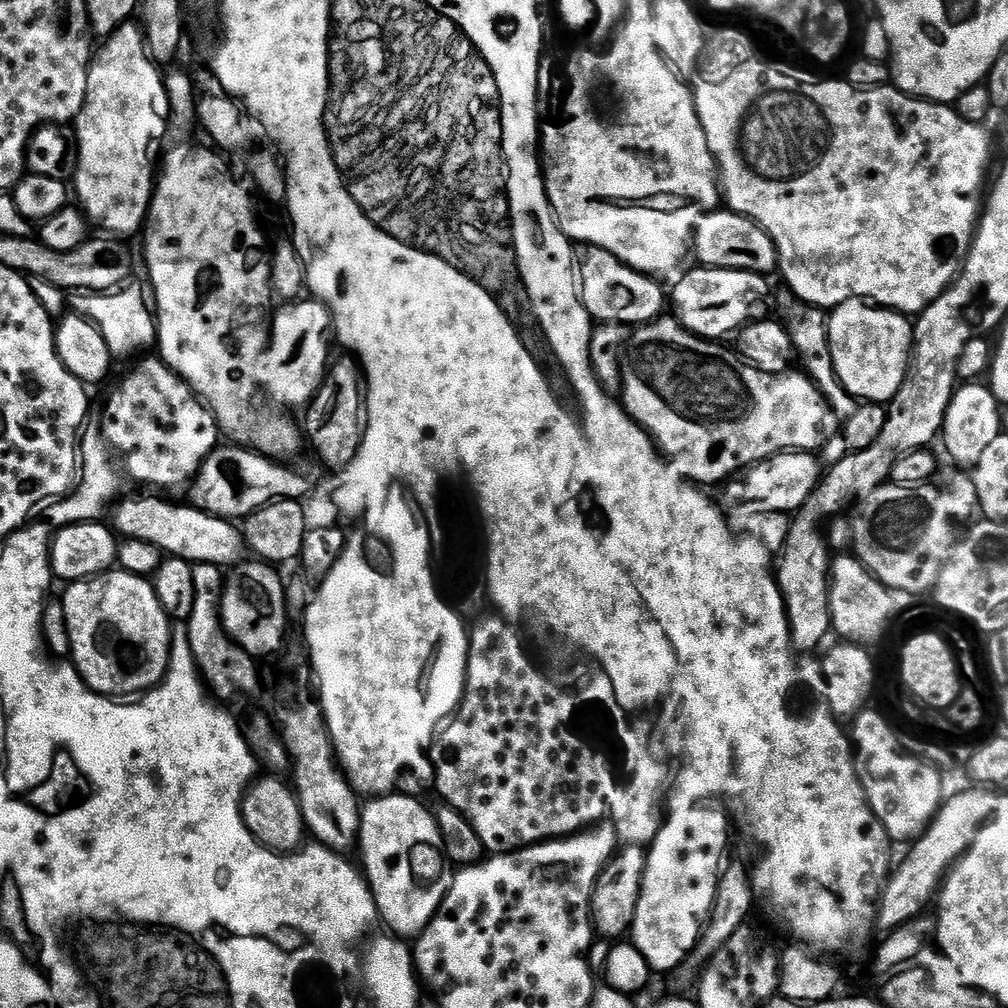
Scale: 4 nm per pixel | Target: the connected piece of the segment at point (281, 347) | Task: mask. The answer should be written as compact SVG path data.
M315 298L297 299L295 302L288 302L283 305L284 309L277 311L270 320L270 339L268 342L267 349L262 357L262 384L265 389L268 388L281 400L284 404L301 404L301 406L307 405L311 401L312 397L316 395L316 391L324 385L325 375L330 367L330 359L328 360L328 340L330 344L330 333L333 331L332 316L328 313L327 308Z

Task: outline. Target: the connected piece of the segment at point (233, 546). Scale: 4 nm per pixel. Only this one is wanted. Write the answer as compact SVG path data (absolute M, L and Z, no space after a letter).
M136 496L133 500L123 500L121 499L115 505L115 508L117 507L116 524L114 523L115 531L121 537L150 542L154 546L158 546L161 553L165 555L180 557L184 561L195 564L212 564L221 568L232 568L241 563L245 557L243 554L246 553L246 543L241 529L225 518L213 516L209 512L199 510L190 504L185 504L185 506L170 504L159 500L156 496Z

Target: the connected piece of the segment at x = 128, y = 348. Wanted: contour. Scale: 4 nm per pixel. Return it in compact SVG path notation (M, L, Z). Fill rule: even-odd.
M128 282L111 294L85 291L73 295L71 311L77 316L89 320L106 338L106 346L112 351L113 357L132 356L135 352L144 352L155 345L158 340L158 329L153 309L144 301L144 292L138 285Z

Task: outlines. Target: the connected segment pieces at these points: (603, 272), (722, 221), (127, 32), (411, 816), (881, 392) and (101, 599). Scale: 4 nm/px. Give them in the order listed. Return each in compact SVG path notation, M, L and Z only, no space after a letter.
M589 247L584 256L584 265L578 268L580 299L588 313L596 318L620 320L629 326L643 326L659 317L666 308L666 292L659 288L653 277L636 272L617 256L601 248Z
M715 210L699 220L694 237L694 256L705 268L725 268L739 272L775 273L778 268L776 247L766 230L750 218L731 210Z
M127 22L121 24L120 27L114 29L112 34L103 41L104 44L95 49L92 57L92 65L88 68L88 85L86 86L86 102L82 106L80 113L76 115L74 127L76 130L76 145L80 151L80 163L76 165L76 174L74 177L74 185L76 184L76 192L74 188L74 196L78 201L79 207L82 209L85 217L93 225L96 224L108 234L115 234L120 238L128 238L131 232L139 233L146 223L146 217L136 210L136 206L132 204L132 156L142 156L142 150L146 148L148 139L154 139L157 142L163 141L165 137L160 133L160 123L166 119L165 113L160 109L160 92L164 88L164 76L161 69L157 67L151 56L148 54L148 45L146 37L142 31L141 25L135 22Z
M389 794L372 798L360 813L358 852L364 855L363 875L372 889L381 921L397 937L419 937L431 925L452 885L453 865L444 855L444 843L433 809L415 796Z
M864 298L850 299L831 309L827 321L834 370L842 386L850 395L855 396L857 401L884 406L894 398L894 394L898 394L908 373L914 343L914 328L910 320L908 324L908 320L907 315L893 312L890 308L879 307Z
M109 570L89 580L69 583L65 588L68 589L64 592L62 603L72 643L70 660L85 684L101 696L113 698L132 698L155 688L168 672L168 659L172 656L172 624L162 610L151 583L133 572Z

